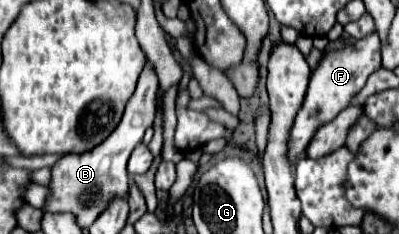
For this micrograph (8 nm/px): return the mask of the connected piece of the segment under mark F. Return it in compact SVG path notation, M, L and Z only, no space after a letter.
M376 30L372 34L368 34L366 38L358 40L354 46L346 46L342 50L334 50L324 56L324 60L320 62L316 72L310 76L306 100L294 120L294 128L290 134L290 152L288 152L292 164L304 152L304 148L308 146L316 128L334 120L338 116L338 112L350 104L352 96L362 90L368 76L378 68L380 68L380 38L378 38Z

